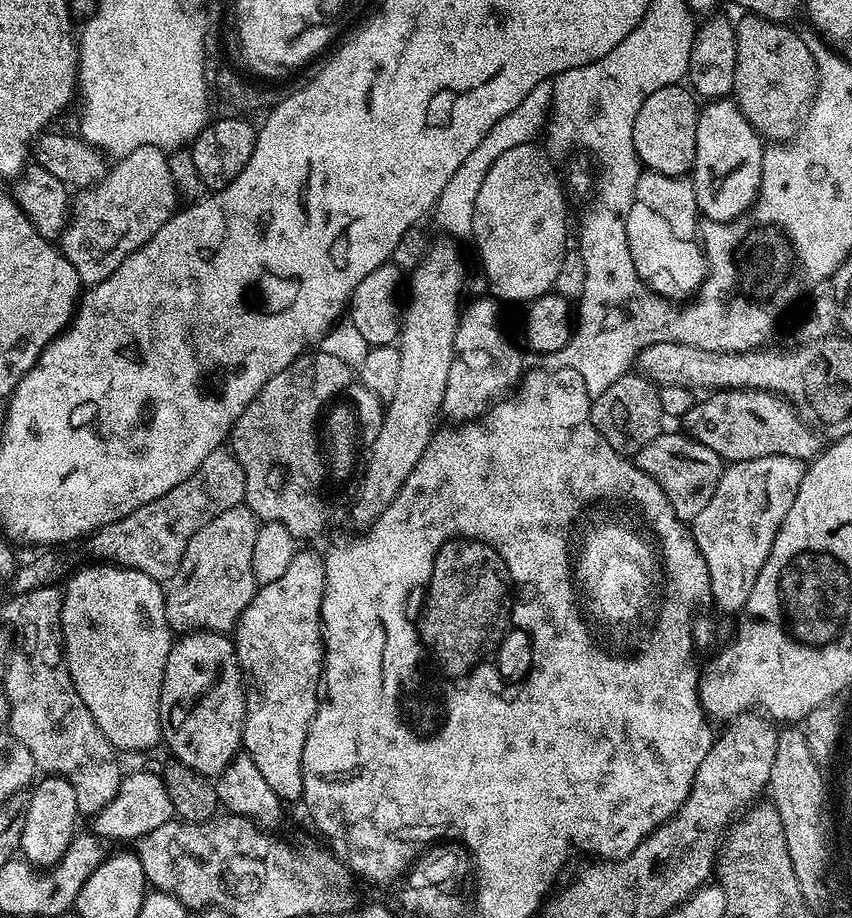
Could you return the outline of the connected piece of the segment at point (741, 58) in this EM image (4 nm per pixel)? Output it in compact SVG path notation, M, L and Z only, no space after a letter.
M741 15L736 24L738 62L734 70L734 99L744 117L752 123L752 129L759 132L768 142L787 142L796 135L805 119L808 106L816 97L818 69L816 59L808 49L808 40L784 22L769 20L766 16Z

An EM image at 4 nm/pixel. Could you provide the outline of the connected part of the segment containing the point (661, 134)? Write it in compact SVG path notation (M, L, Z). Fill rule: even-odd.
M683 83L662 86L662 90L654 90L654 94L650 94L646 102L642 102L638 118L634 118L634 150L641 165L650 172L687 177L691 173L696 157L699 117L697 97Z

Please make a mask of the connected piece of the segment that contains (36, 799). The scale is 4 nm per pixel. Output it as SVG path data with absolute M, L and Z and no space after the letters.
M51 774L45 775L43 779L40 785L35 785L36 793L28 804L28 813L22 816L19 851L23 859L33 866L51 866L63 858L72 837L77 835L76 820L80 816L78 798L70 781Z

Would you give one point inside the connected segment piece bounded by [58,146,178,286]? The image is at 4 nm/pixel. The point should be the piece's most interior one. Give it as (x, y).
(117, 215)

